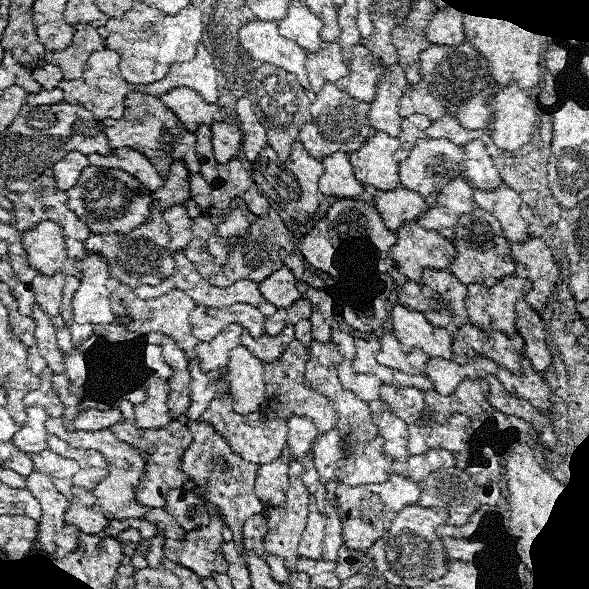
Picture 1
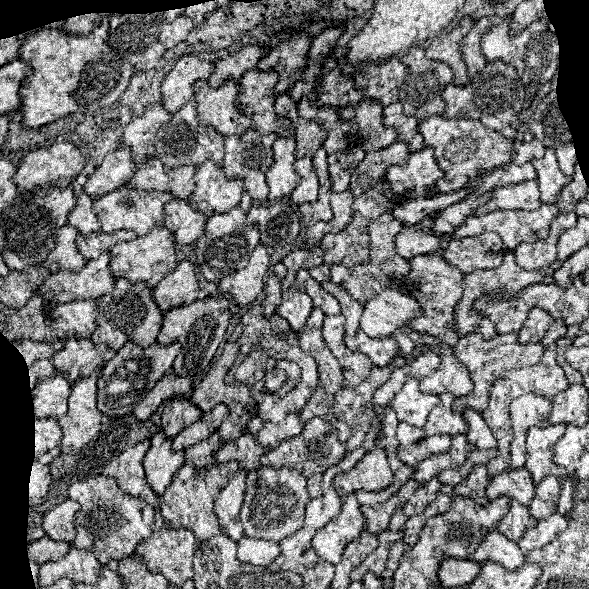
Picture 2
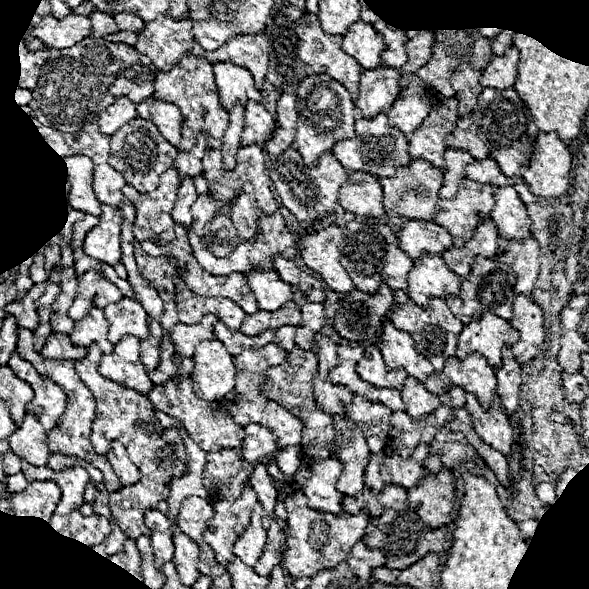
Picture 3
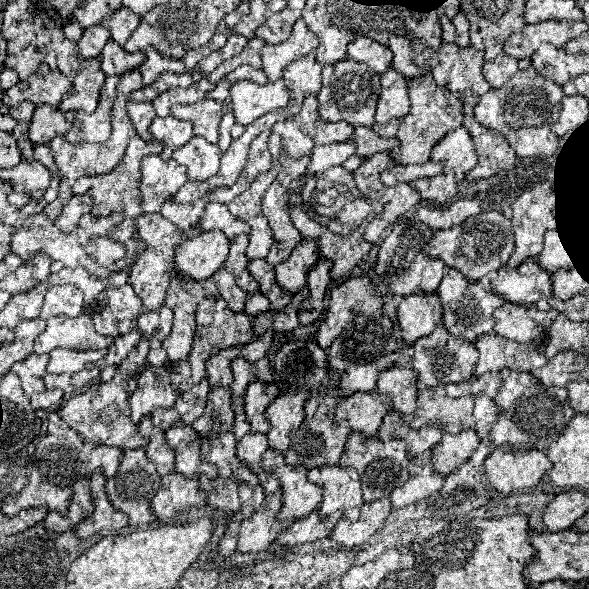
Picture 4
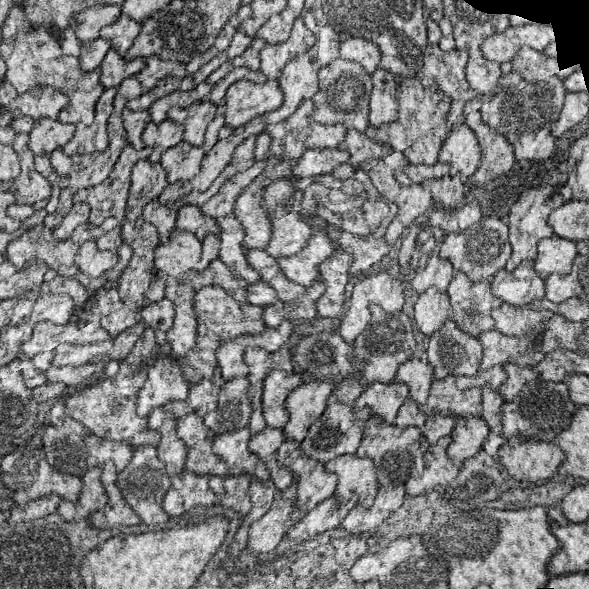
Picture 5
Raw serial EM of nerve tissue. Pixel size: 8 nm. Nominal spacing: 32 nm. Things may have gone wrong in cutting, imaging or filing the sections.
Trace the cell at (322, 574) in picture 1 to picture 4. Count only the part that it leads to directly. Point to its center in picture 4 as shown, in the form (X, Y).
(31, 372)

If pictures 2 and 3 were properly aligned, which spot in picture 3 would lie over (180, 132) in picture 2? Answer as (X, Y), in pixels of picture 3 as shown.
(497, 293)

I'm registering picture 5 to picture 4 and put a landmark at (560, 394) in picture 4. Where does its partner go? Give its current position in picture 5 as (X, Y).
(560, 388)

